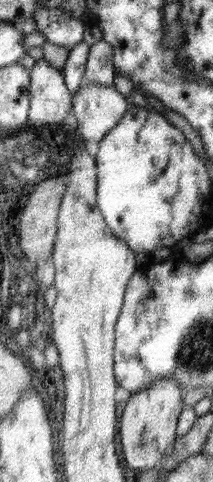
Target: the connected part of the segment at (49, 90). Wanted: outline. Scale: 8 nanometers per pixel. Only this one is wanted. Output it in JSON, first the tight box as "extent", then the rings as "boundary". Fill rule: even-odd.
{"extent":[29,58,74,124],"boundary":[[[44,58],[31,70],[29,124],[55,124],[72,119],[74,95],[65,83],[62,70]]]}

